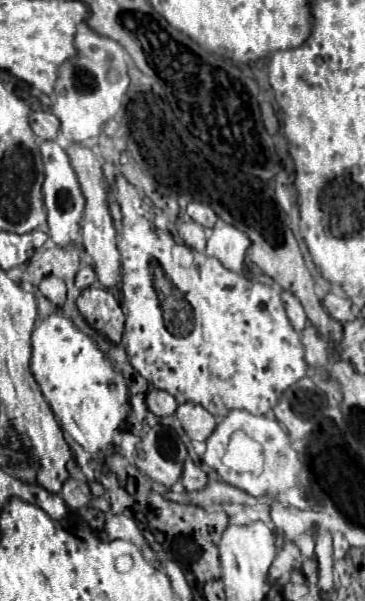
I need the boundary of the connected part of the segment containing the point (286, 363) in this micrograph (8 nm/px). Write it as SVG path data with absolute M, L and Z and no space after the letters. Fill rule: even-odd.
M116 173L116 193L118 193L118 205L122 209L122 223L124 223L124 229L122 229L122 235L120 235L120 255L122 255L122 287L120 287L120 301L122 301L122 309L126 313L125 329L123 334L123 344L126 348L126 353L130 357L130 363L132 367L148 381L150 387L156 387L156 389L162 389L162 391L168 391L178 403L186 403L186 401L192 401L192 403L198 403L202 405L208 413L212 413L214 417L224 417L230 409L244 409L248 413L254 413L254 415L266 415L274 409L278 397L290 387L294 385L298 379L302 379L306 375L306 361L302 357L302 337L298 331L294 331L294 327L290 325L288 317L286 317L286 311L284 311L284 305L282 305L282 299L280 299L280 291L274 289L274 287L268 287L268 285L262 285L258 281L252 281L250 277L242 275L242 273L234 273L234 271L228 271L226 267L222 267L222 263L216 259L216 257L208 257L206 253L200 253L200 251L190 251L192 255L192 261L190 265L180 265L176 259L174 259L174 249L176 249L176 241L174 237L168 233L168 231L162 231L154 225L152 221L152 213L142 205L142 195L138 193L138 189L134 185L130 185L120 173ZM158 261L162 269L176 269L176 289L186 297L186 301L192 305L192 311L194 311L194 329L190 335L186 337L176 337L176 335L170 335L168 329L164 327L164 317L162 317L162 309L160 309L160 303L158 303L158 295L154 291L154 273L152 273L152 263Z

